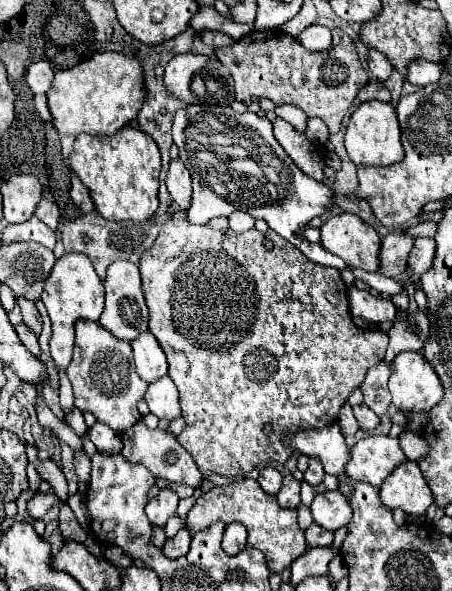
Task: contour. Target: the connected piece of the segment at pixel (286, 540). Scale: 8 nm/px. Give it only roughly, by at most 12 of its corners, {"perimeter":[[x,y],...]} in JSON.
{"perimeter":[[252,478],[214,486],[186,518],[190,536],[222,520],[280,574],[306,552],[298,512]]}

